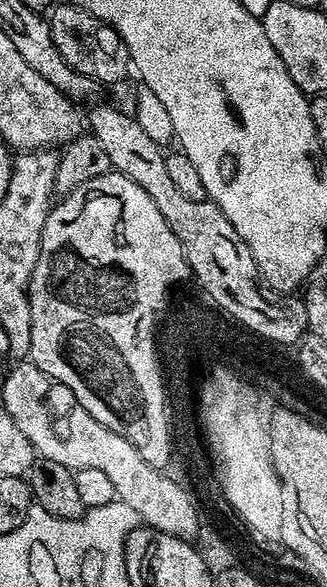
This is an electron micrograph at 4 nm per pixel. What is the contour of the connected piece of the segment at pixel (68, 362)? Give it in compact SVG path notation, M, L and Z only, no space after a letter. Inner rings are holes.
M112 169L106 175L93 177L77 185L77 189L62 196L52 206L45 221L45 229L41 233L41 249L38 255L34 256L34 261L35 268L31 270L31 287L27 290L33 325L29 352L30 362L40 367L54 382L65 385L65 389L73 393L73 397L83 406L85 413L89 413L89 417L97 417L97 421L101 421L105 429L125 437L125 441L129 441L129 445L133 445L133 449L141 453L146 463L160 469L166 468L166 463L171 457L173 458L173 438L169 430L169 410L167 394L163 386L162 369L159 367L158 353L155 350L155 332L160 324L161 312L164 310L163 302L166 301L171 286L181 282L185 277L188 278L189 272L181 249L181 241L177 241L165 217L161 217L161 209L153 205L153 197L149 197L149 193L141 189L141 185L137 185L129 177Z

